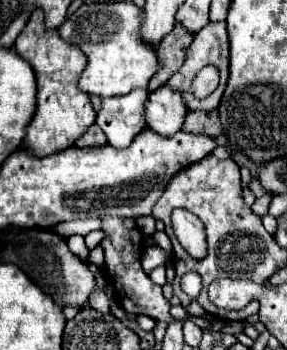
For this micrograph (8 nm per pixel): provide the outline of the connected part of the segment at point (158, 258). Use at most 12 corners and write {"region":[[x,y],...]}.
{"region":[[146,248],[142,268],[150,274],[156,266],[166,264],[164,250]]}

